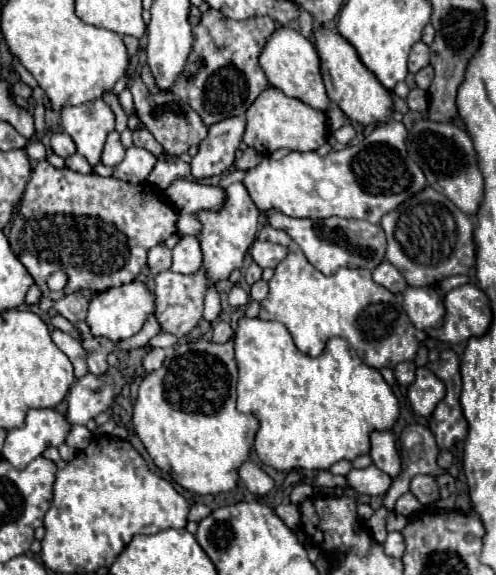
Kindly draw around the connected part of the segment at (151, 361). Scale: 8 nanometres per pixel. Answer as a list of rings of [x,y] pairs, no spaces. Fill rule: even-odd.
[[[153,348],[153,350],[149,350],[149,352],[145,354],[145,358],[143,358],[143,366],[145,366],[147,372],[153,372],[155,368],[159,368],[159,366],[163,364],[163,360],[165,360],[165,352],[163,352],[163,348]]]

